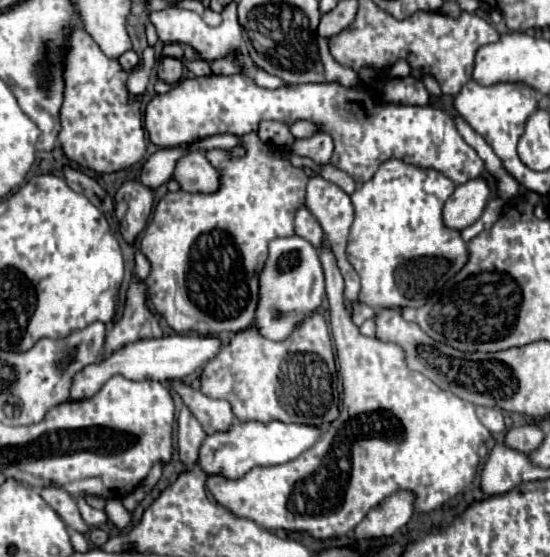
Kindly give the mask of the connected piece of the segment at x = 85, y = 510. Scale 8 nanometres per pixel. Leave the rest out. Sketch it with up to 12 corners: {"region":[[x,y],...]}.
{"region":[[78,497],[82,519],[90,525],[104,525],[108,521],[104,511],[92,509],[84,497]]}

